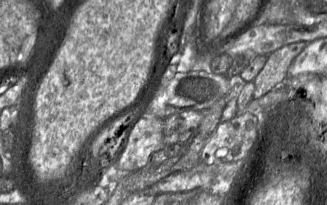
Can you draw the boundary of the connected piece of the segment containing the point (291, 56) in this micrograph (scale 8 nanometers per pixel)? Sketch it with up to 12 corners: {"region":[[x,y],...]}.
{"region":[[308,43],[288,44],[268,55],[253,80],[253,99],[285,82],[289,66]]}

